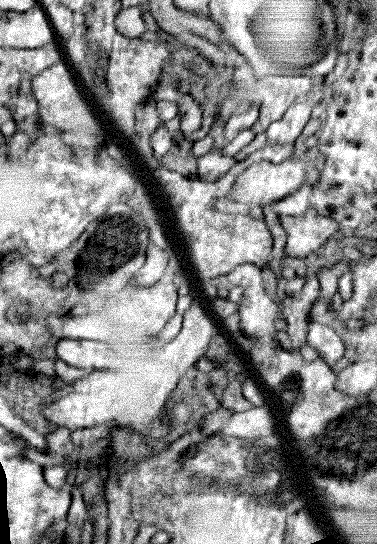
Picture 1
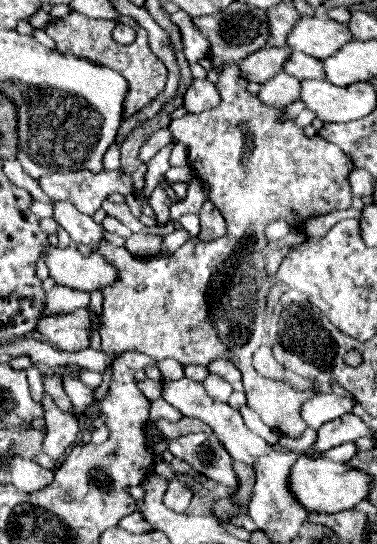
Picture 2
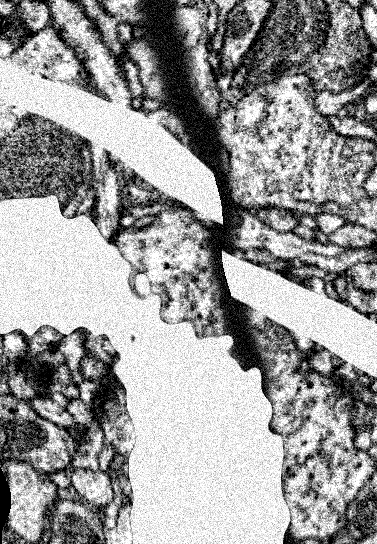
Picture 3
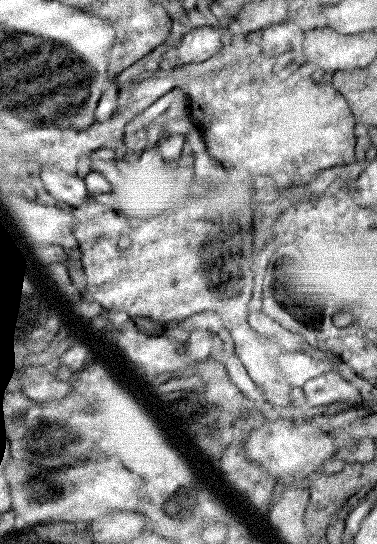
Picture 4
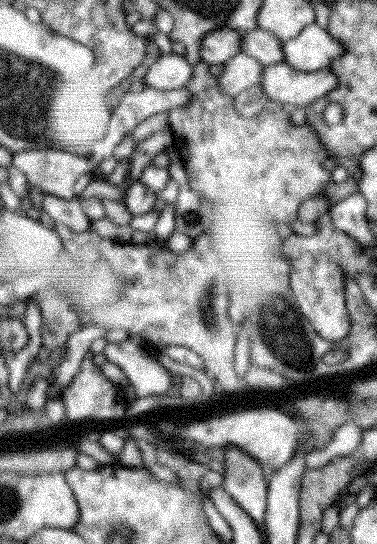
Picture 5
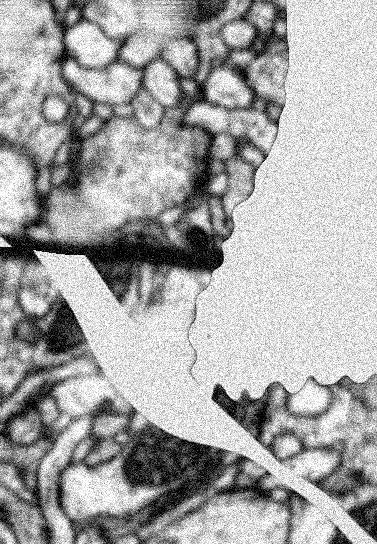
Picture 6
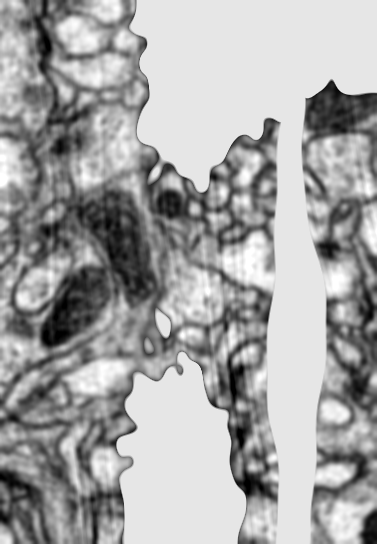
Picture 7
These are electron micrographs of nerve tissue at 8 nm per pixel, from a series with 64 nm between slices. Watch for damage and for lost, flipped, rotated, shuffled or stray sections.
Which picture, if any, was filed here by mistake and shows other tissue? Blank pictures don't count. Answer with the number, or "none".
3

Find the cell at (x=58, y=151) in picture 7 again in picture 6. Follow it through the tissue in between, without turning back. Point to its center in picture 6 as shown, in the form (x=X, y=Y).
(x=61, y=211)

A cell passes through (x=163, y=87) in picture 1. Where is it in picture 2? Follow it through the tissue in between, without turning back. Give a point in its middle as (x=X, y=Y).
(x=184, y=174)

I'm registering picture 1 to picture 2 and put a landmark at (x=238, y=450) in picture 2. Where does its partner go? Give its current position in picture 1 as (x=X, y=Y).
(x=189, y=354)

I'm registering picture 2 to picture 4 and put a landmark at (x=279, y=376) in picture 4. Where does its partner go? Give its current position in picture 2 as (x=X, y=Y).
(x=293, y=421)

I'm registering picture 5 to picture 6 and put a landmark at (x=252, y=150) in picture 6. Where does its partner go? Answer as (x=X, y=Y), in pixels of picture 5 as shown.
(x=134, y=128)

